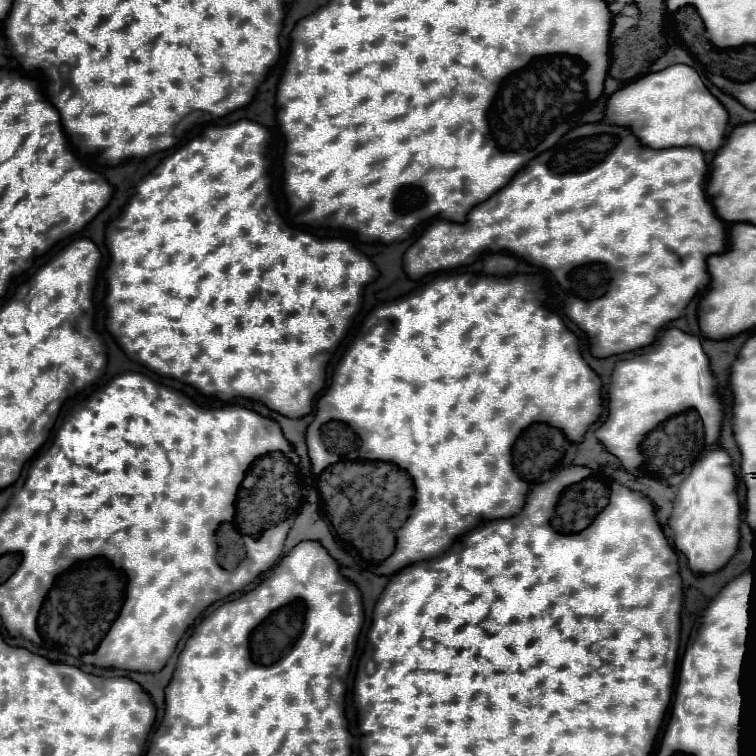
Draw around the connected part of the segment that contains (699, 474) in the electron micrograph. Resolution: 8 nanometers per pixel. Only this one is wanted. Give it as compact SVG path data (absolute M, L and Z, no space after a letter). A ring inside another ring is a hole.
M716 448L702 456L690 476L678 486L676 502L668 526L674 532L674 546L688 560L688 568L694 574L710 574L726 566L726 562L738 550L738 526L740 526L740 502L736 494L736 476L732 460L726 450Z

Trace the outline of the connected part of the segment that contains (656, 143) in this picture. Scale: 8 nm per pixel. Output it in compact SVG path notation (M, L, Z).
M676 64L660 72L646 74L616 90L606 102L604 122L624 124L624 128L636 132L640 144L648 148L694 146L704 152L712 152L722 146L728 112L706 90L694 68Z

